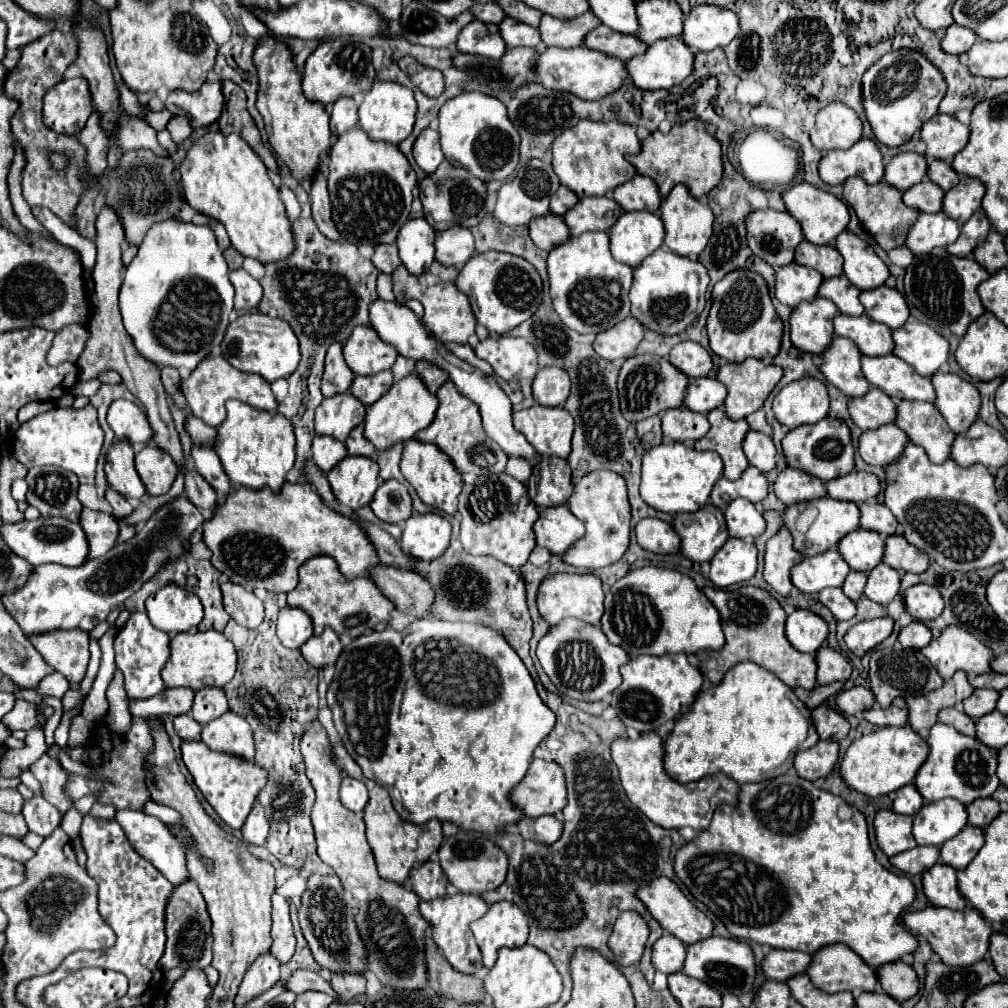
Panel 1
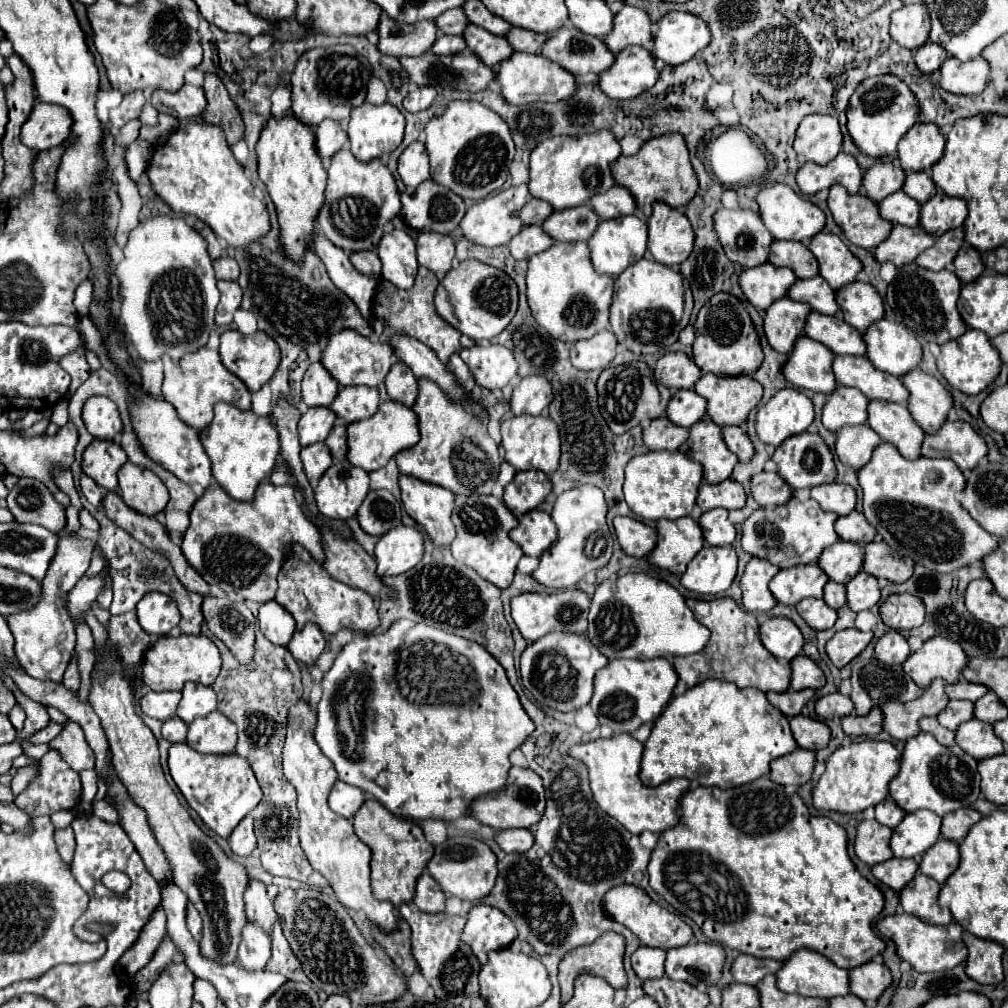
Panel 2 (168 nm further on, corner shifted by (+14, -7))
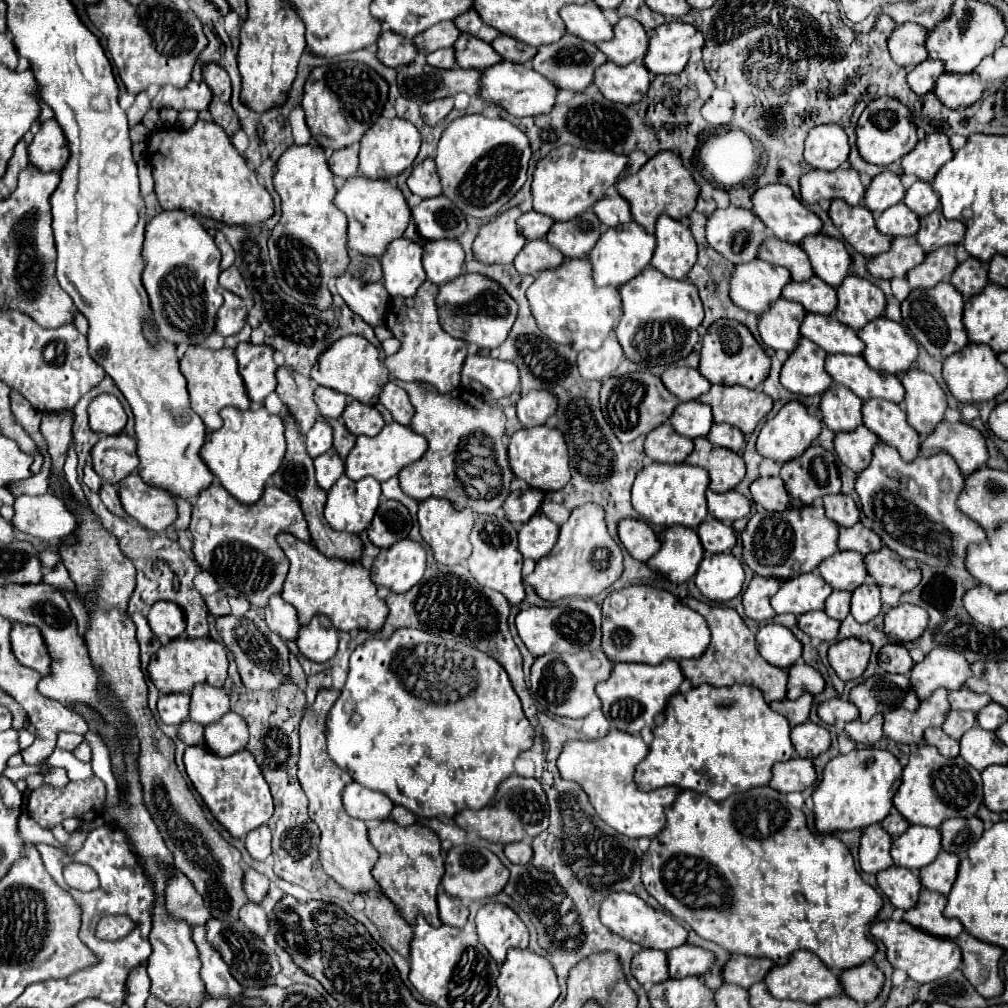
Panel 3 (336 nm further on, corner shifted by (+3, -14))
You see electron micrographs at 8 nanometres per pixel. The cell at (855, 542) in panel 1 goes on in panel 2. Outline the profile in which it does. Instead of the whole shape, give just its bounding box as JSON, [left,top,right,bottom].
[818,541,864,583]

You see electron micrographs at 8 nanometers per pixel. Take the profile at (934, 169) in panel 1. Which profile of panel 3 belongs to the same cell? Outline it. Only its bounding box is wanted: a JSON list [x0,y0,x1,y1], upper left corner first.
[903,180,939,216]

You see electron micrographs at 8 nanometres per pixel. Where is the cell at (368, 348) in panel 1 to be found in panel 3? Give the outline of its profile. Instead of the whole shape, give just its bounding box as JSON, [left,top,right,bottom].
[311,336,389,406]

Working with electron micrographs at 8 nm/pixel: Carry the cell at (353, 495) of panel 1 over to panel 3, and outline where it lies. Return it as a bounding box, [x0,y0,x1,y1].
[325,476,381,534]

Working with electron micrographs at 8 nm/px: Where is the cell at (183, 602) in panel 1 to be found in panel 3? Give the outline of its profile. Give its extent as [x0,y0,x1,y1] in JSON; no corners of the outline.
[149,602,185,640]

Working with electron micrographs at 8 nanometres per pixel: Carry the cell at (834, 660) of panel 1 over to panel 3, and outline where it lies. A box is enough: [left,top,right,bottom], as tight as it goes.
[787,660,825,698]

